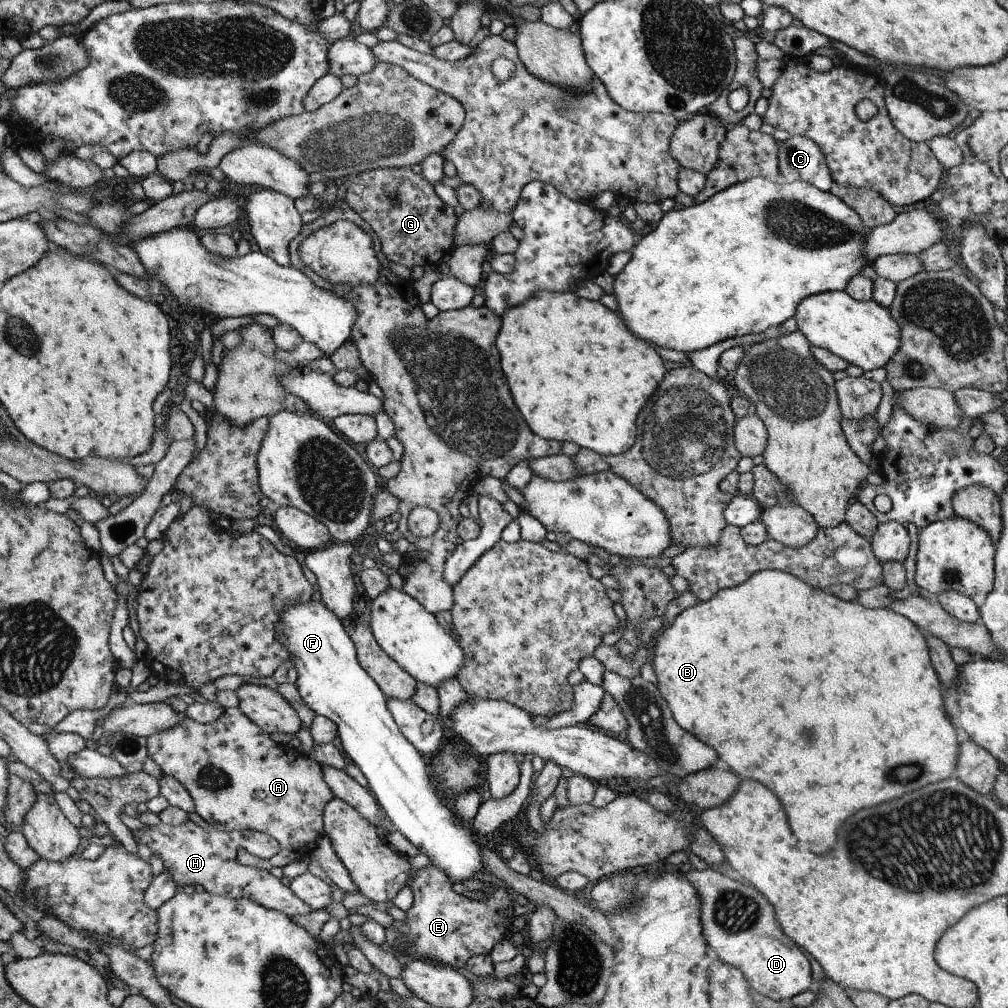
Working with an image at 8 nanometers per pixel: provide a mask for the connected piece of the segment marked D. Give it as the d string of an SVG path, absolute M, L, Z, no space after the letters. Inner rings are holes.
M710 867L703 871L692 868L684 876L701 900L703 937L709 950L720 960L742 971L759 998L767 996L780 1001L792 998L812 986L814 978L808 958L776 926L772 906L758 889L736 882Z

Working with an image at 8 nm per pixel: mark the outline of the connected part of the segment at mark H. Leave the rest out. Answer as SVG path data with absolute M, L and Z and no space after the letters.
M188 820L181 825L169 825L160 821L156 825L144 825L143 829L132 831L135 841L146 845L153 854L158 854L173 881L186 888L202 886L213 895L231 899L248 899L264 908L286 913L289 917L296 914L310 914L313 909L284 886L280 879L274 878L269 870L256 870L250 865L242 866L236 862L236 846L240 844L240 831L205 830Z

